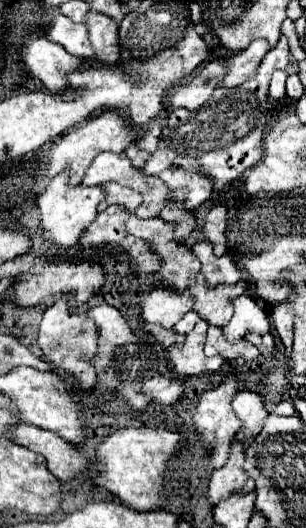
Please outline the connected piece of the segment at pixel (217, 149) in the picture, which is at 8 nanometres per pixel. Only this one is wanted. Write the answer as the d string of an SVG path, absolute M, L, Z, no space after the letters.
M281 34L279 44L265 54L257 74L235 88L217 88L211 98L195 112L179 114L173 112L167 118L167 134L161 138L159 148L145 162L141 172L147 176L159 176L163 170L177 166L187 172L201 172L211 176L213 190L223 188L227 182L239 178L247 168L251 168L261 158L261 138L267 124L267 88L273 70L285 68L289 64L289 44L287 36Z

